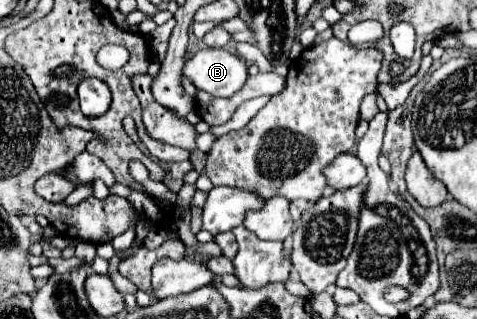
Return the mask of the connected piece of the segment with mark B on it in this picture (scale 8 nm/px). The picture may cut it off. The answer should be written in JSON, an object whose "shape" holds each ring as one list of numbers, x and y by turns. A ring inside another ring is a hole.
{"shape":[[200,49,196,51,182,69,196,89,206,91,214,97,230,97,248,79,246,63,226,49]]}

